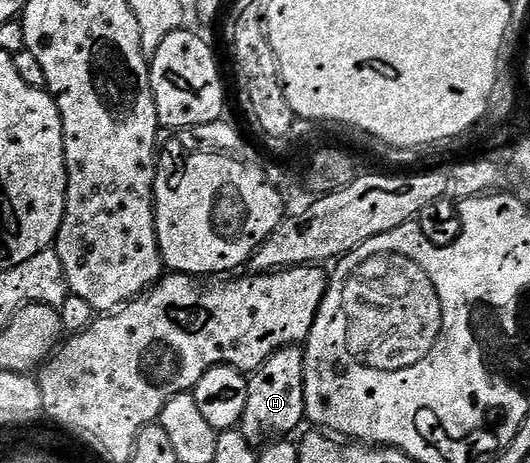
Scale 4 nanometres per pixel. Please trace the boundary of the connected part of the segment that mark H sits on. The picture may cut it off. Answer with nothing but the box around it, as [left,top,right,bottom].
[238,346,307,446]

